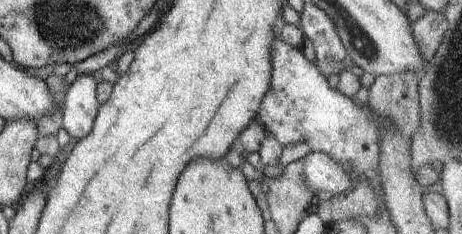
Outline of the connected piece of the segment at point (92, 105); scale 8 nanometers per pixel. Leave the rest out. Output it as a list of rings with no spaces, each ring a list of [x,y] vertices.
[[[80,75],[67,90],[62,114],[62,128],[70,137],[82,140],[92,131],[98,109],[97,82],[91,75]]]

